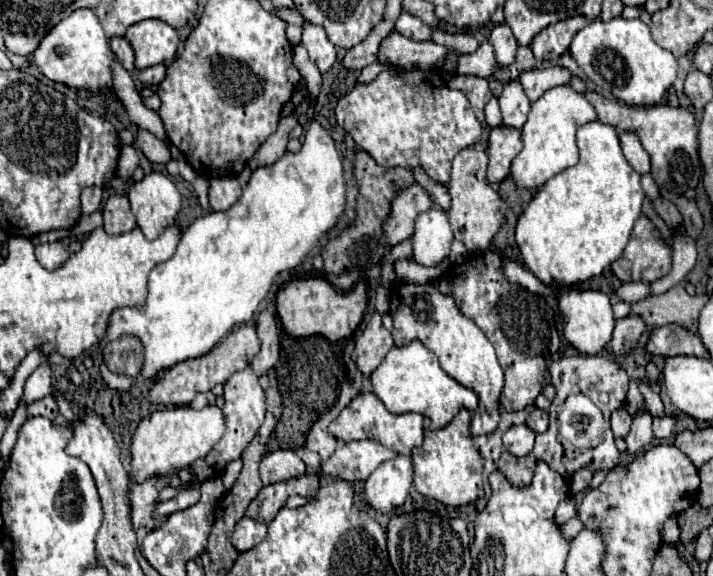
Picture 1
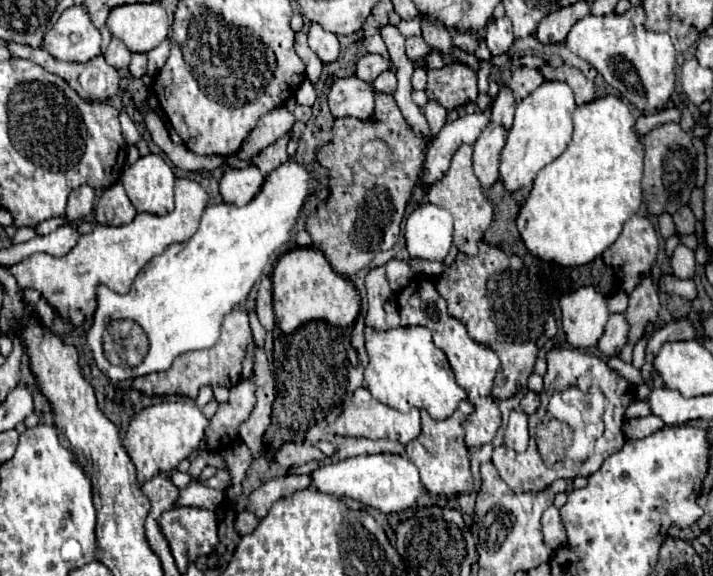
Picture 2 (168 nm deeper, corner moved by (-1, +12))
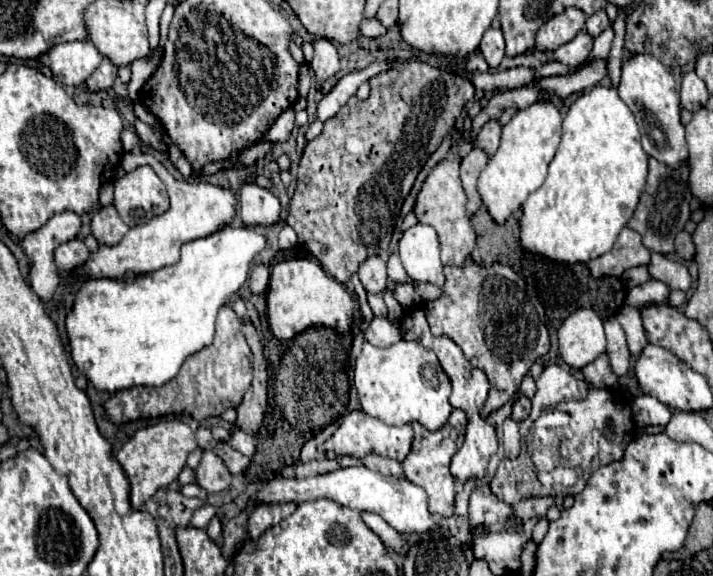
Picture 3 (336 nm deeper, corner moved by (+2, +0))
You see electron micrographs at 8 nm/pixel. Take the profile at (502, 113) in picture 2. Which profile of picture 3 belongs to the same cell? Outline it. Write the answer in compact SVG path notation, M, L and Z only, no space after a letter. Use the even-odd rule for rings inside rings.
M489 120L477 134L475 138L475 146L485 150L489 156L495 154L495 150L499 148L499 140L501 140L501 124L497 120Z

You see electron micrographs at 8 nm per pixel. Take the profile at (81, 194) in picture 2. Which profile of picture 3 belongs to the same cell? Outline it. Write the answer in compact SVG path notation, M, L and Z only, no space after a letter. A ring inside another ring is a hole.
M63 212L63 214L57 214L53 218L49 218L37 232L31 232L29 236L25 236L21 240L21 246L25 250L25 254L29 256L31 260L31 274L29 274L29 282L33 286L33 290L37 292L37 296L47 302L53 298L55 290L57 290L57 284L59 284L59 272L57 272L57 266L53 262L53 250L67 242L67 240L73 240L77 236L81 228L81 218L75 214L75 212Z

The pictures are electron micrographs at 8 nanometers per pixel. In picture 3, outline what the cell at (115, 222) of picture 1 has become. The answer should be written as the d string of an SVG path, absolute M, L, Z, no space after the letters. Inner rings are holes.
M103 206L93 216L91 230L93 230L93 236L97 238L99 244L115 246L129 232L129 226L121 220L121 216L117 214L115 206Z

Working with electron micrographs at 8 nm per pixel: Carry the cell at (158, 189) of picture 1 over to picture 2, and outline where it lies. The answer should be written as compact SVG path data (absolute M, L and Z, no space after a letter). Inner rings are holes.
M158 154L142 156L122 174L122 184L134 208L148 214L168 214L174 208L174 172Z

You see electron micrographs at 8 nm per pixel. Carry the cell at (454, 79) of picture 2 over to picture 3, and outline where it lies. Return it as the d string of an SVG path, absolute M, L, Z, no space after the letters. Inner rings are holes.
M395 58L387 72L369 78L369 86L371 96L367 100L349 98L349 102L323 124L323 132L305 146L299 162L297 188L289 202L287 224L297 232L299 242L321 262L323 270L339 282L347 282L365 258L387 252L395 220L419 170L453 130L455 118L475 92L473 84L457 72L441 70L417 58Z

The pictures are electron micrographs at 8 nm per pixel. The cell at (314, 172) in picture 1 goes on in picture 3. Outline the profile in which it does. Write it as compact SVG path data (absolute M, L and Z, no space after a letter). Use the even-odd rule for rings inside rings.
M225 226L219 232L191 240L181 246L181 260L173 266L159 268L131 280L89 278L77 290L73 308L65 316L71 358L79 372L83 372L97 390L117 392L133 386L163 386L177 376L183 360L189 354L209 346L215 334L215 316L229 298L239 292L249 278L249 262L267 246L267 238L257 234L251 226Z

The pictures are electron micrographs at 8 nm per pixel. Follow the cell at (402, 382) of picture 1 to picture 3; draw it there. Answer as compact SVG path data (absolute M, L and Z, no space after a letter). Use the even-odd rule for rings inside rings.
M401 340L389 348L377 348L369 342L355 364L355 388L361 410L389 426L419 422L427 430L437 430L451 414L451 382L437 356L417 342Z

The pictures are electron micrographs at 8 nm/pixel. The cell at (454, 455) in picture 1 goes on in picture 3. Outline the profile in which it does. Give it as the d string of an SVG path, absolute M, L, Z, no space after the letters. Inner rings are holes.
M453 410L447 424L435 432L429 432L427 428L423 428L421 424L413 422L413 432L415 432L415 438L413 438L413 448L409 452L409 456L405 458L403 462L403 470L405 470L405 476L425 488L425 492L429 494L429 512L431 514L439 514L439 516L451 516L453 514L453 502L455 502L455 482L453 482L453 476L449 472L449 464L451 464L451 458L453 454L461 448L463 444L463 436L465 436L465 412L461 410Z

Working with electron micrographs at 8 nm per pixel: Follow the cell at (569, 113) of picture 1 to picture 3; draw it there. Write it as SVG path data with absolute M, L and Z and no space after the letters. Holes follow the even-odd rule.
M535 102L529 108L519 110L511 122L501 128L501 144L477 180L477 192L483 206L497 224L505 224L505 220L519 210L527 196L543 184L547 166L561 140L561 122L563 118L551 102Z

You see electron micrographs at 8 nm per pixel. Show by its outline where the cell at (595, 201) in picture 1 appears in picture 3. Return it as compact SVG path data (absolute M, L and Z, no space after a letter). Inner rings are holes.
M595 86L583 92L567 110L563 118L561 144L549 164L549 174L539 190L531 192L525 200L521 216L521 244L559 262L587 262L613 248L613 242L627 220L633 216L641 190L647 178L649 156L641 148L641 134L629 106L619 98L617 88Z

